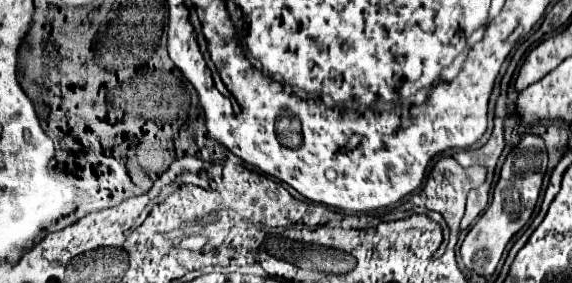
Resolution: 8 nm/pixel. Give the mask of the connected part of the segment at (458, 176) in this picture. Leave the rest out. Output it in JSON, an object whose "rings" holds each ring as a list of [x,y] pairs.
{"rings":[[[443,157],[433,165],[423,191],[419,195],[413,195],[411,201],[417,207],[425,207],[425,209],[441,213],[451,229],[451,235],[459,235],[459,223],[463,219],[463,213],[465,213],[465,197],[471,191],[471,187],[477,187],[483,181],[485,181],[483,167],[467,167],[465,169],[453,157]]]}

